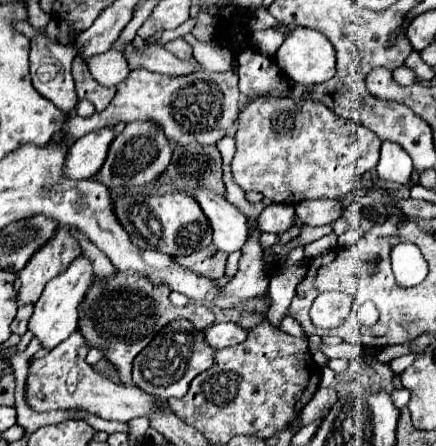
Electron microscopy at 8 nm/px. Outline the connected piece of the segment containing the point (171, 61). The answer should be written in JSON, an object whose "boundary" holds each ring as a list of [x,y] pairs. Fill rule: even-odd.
{"boundary":[[[129,43],[123,49],[123,55],[129,63],[129,69],[147,69],[153,73],[165,73],[165,75],[189,75],[191,71],[197,71],[199,65],[195,59],[181,61],[171,51],[165,49],[165,45],[147,45],[143,49],[137,49],[133,43]]]}

